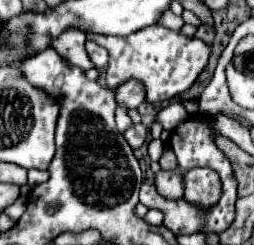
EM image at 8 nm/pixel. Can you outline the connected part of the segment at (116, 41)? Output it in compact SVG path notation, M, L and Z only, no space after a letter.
M150 25L128 37L106 37L106 35L88 35L88 39L100 43L110 53L106 83L110 89L116 89L128 79L140 79L146 85L146 101L158 103L168 101L184 91L160 91L160 87L192 87L194 81L208 63L212 47L198 37L186 37L174 31L168 31L160 25Z

